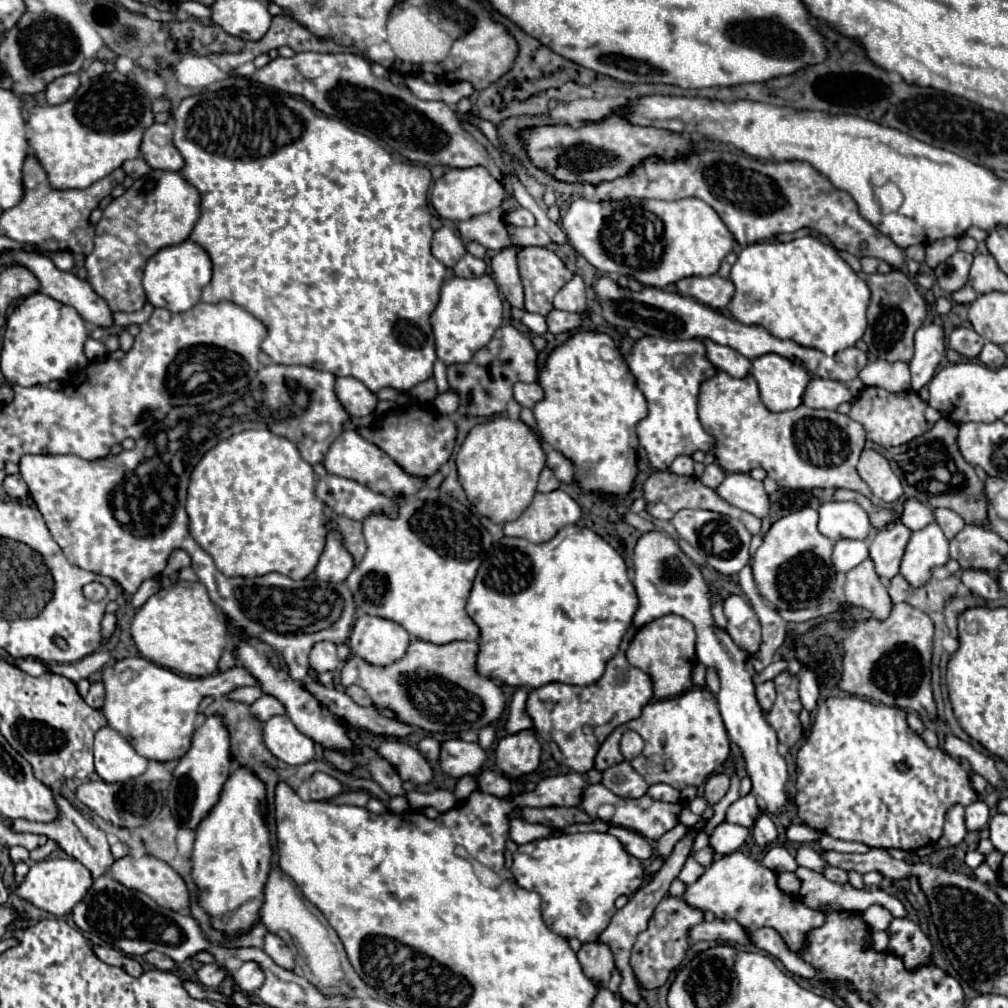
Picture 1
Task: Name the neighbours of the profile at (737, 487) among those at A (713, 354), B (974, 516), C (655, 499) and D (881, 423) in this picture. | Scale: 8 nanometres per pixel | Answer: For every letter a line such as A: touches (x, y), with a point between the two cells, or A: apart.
A: apart
B: apart
C: touches (735, 505)
D: apart

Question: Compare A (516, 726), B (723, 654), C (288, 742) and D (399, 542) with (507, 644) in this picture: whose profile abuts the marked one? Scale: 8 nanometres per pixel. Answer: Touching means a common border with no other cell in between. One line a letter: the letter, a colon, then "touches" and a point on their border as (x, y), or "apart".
A: touches (521, 688)
B: touches (637, 601)
C: apart
D: touches (468, 596)

